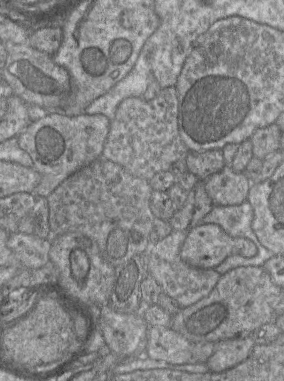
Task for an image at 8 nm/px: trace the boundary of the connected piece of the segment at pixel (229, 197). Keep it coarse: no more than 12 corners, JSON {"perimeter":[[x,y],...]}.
{"perimeter":[[226,164],[204,181],[214,205],[247,200],[251,181]]}

